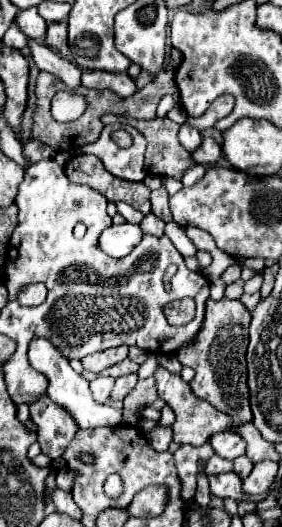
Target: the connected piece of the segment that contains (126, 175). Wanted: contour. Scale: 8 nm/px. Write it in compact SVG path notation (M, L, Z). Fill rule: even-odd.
M121 123L105 125L99 139L91 145L83 145L81 149L83 149L83 153L93 153L95 157L99 157L103 161L105 169L119 179L139 182L143 181L147 175L144 165L147 139L131 125L121 125ZM115 129L125 129L127 133L131 134L133 145L129 149L120 148L111 139L111 131L115 131Z

